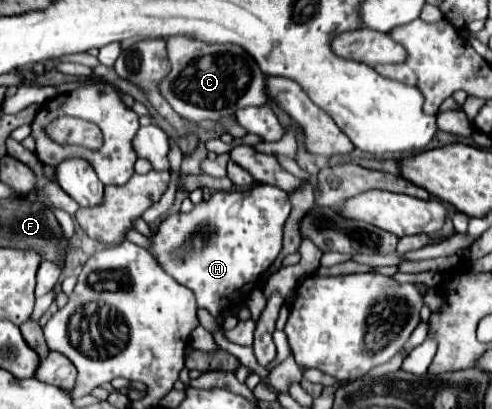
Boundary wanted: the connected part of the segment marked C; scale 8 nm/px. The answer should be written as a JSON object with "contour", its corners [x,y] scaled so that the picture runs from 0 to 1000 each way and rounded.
{"contour":[[[392,88],[339,93],[348,176],[327,200],[327,230],[348,244],[348,264],[380,293],[445,293],[482,264],[535,259],[543,249],[543,186],[526,156],[482,108],[417,108]]]}

